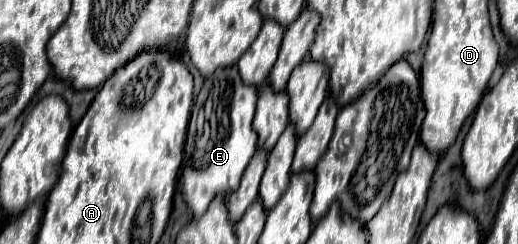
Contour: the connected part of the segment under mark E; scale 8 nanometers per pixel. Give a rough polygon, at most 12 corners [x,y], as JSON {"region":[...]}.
{"region":[[235,66],[195,98],[181,176],[195,218],[237,190],[257,88]]}

